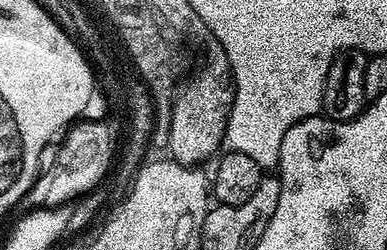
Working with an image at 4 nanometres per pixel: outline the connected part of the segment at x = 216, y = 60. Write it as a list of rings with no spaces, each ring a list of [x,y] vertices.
[[[217,42],[208,43],[204,60],[207,61],[207,64],[203,66],[202,73],[195,80],[188,81],[186,85],[183,83],[177,89],[174,102],[171,106],[171,136],[168,152],[179,164],[187,166],[202,166],[202,163],[210,155],[213,157],[219,151],[219,149],[217,150],[218,147],[220,149],[223,147],[228,118],[230,117],[230,108],[234,105],[234,89],[231,81],[228,79],[230,76],[230,64],[226,60],[226,52],[222,48],[222,45]]]

